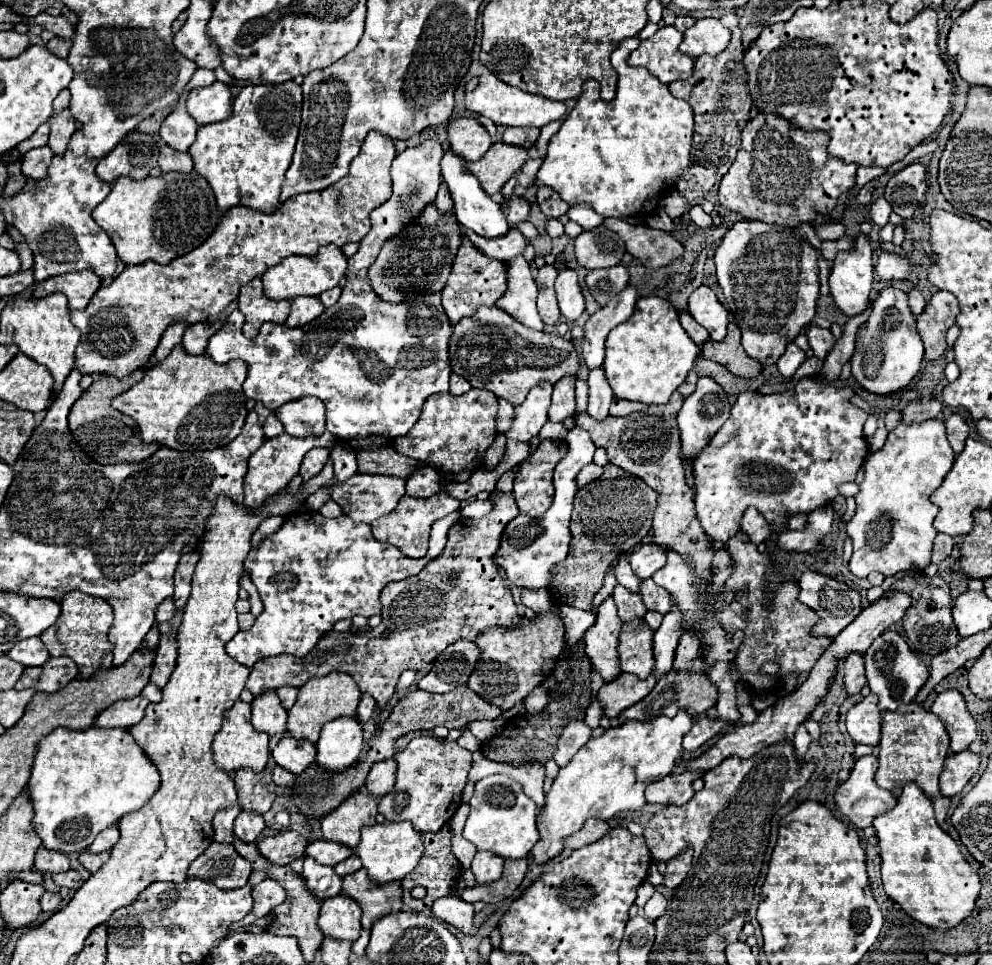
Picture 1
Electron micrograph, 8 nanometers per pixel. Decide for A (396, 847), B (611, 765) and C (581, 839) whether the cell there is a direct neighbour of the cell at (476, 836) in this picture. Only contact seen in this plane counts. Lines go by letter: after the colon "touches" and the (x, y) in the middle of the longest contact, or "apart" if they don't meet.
A: apart
B: touches (538, 832)
C: apart

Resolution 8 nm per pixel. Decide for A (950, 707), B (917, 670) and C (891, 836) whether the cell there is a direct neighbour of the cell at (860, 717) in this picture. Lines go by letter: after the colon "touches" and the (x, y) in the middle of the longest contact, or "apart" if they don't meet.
A: apart
B: touches (878, 700)
C: apart

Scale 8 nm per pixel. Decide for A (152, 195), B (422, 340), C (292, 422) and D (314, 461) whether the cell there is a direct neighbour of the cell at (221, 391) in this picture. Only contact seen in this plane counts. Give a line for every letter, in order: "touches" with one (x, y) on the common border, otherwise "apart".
A: apart
B: touches (228, 361)
C: apart
D: apart

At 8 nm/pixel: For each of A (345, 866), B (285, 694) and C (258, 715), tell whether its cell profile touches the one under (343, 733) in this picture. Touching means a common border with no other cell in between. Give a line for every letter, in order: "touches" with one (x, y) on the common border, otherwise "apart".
A: apart
B: apart
C: apart

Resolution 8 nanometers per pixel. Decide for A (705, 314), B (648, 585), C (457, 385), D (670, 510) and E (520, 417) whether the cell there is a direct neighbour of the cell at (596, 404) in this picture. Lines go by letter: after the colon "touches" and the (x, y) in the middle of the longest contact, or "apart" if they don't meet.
A: apart
B: apart
C: apart
D: touches (595, 419)
E: apart

